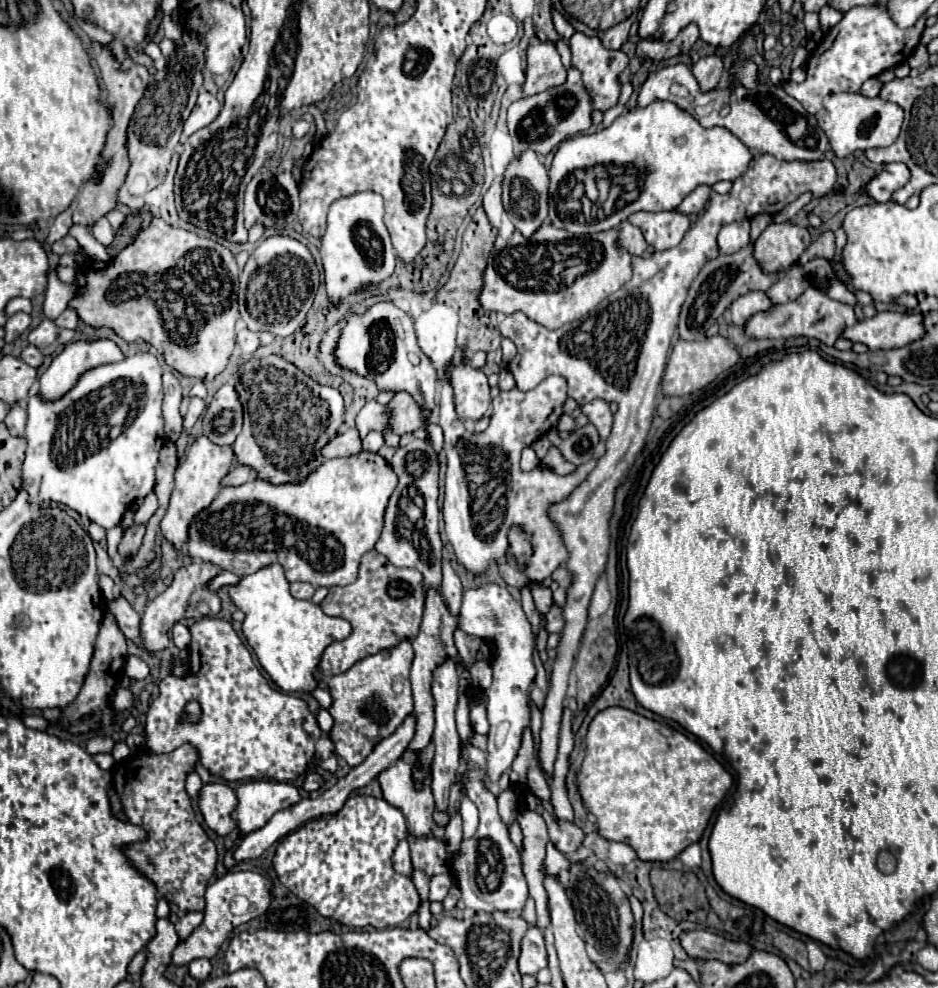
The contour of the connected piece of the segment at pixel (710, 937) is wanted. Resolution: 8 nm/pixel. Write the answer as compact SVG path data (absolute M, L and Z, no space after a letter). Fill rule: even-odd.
M707 930L683 932L679 936L679 942L691 958L705 958L705 960L713 958L727 966L743 964L751 952L751 946L747 946L743 942L731 942L723 936L719 936L715 932L707 932Z

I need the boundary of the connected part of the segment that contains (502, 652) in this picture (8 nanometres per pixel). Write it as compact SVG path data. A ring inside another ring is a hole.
M487 582L479 588L469 588L463 592L461 610L457 616L457 626L465 634L485 640L495 648L491 666L493 666L493 684L485 690L487 702L487 720L491 730L487 734L489 748L487 748L487 774L491 782L497 782L499 776L511 768L519 748L525 728L531 724L531 710L529 710L529 686L535 680L535 634L531 624L521 608L521 602L515 600L507 588Z

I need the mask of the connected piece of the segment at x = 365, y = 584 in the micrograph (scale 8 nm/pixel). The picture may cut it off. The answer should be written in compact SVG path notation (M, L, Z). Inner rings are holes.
M369 550L361 558L357 580L347 586L329 588L327 598L319 604L325 614L341 616L353 626L353 634L347 640L333 642L323 652L323 662L319 664L323 680L327 682L331 676L347 672L353 664L367 656L373 656L385 648L393 648L403 638L415 638L423 616L423 604L423 576L411 568L397 568L377 550Z

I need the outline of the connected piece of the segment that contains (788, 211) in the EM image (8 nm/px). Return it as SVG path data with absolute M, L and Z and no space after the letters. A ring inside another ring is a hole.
M811 192L802 194L795 202L787 205L781 212L774 216L775 223L783 223L792 220L798 212L813 198Z

